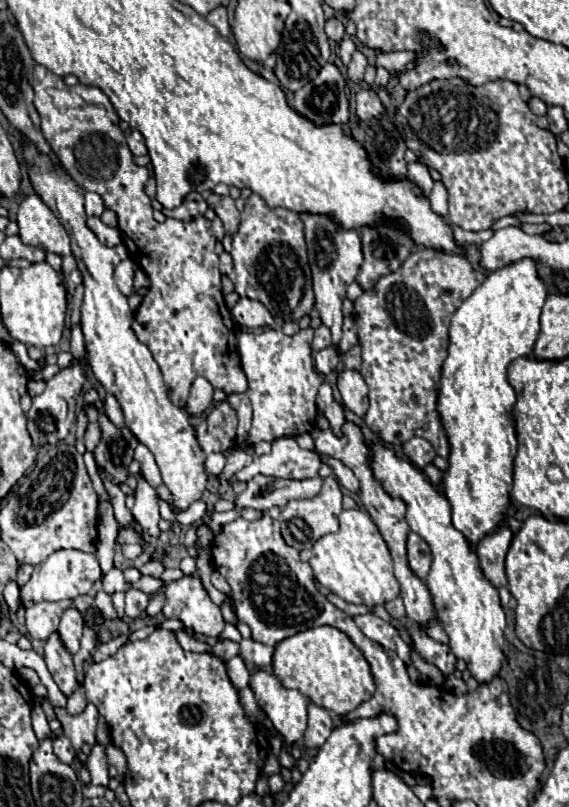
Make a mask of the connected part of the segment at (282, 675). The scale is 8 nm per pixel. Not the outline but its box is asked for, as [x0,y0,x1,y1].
[272,626,376,716]

